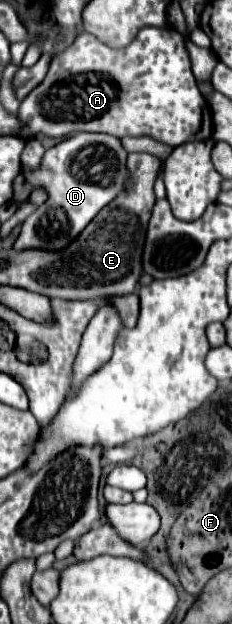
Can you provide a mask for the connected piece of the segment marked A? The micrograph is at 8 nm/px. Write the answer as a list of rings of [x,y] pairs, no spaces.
[[[146,26],[138,32],[136,38],[126,46],[126,48],[120,48],[120,50],[112,50],[108,48],[106,44],[100,44],[98,38],[94,38],[92,34],[88,32],[82,32],[74,42],[72,46],[68,46],[64,52],[60,52],[60,56],[52,56],[50,60],[50,66],[48,66],[48,72],[46,72],[46,78],[44,82],[40,82],[20,104],[20,110],[18,110],[18,116],[20,120],[24,120],[24,128],[20,128],[18,136],[24,136],[24,140],[28,138],[34,138],[38,134],[44,134],[44,136],[50,136],[50,138],[62,138],[66,134],[72,134],[72,132],[104,132],[104,134],[112,134],[116,138],[122,138],[122,136],[150,136],[154,138],[156,142],[162,142],[170,148],[176,148],[180,144],[186,144],[186,142],[196,142],[196,140],[208,140],[212,136],[212,112],[210,112],[210,106],[208,102],[204,100],[204,96],[200,94],[200,90],[196,88],[196,80],[192,76],[192,70],[190,70],[190,58],[188,58],[188,52],[184,48],[184,40],[182,36],[176,32],[176,30],[170,30],[170,28],[156,28],[156,26]]]

